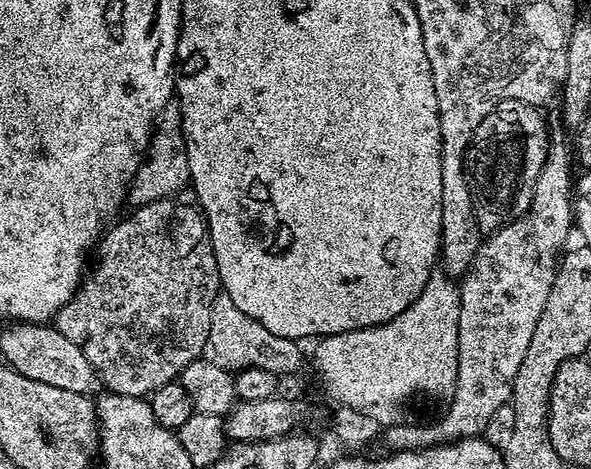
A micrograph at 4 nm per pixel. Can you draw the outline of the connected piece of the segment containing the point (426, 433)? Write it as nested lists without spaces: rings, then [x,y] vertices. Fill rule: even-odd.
[[[557,126],[551,129],[548,138],[548,153],[546,154],[546,162],[542,166],[542,170],[538,174],[538,182],[534,186],[534,198],[530,202],[530,206],[526,210],[526,214],[522,214],[517,220],[511,220],[510,223],[502,225],[501,228],[495,229],[491,234],[485,235],[480,242],[480,248],[476,251],[476,257],[472,260],[471,267],[468,268],[460,282],[461,310],[458,320],[458,370],[457,380],[454,386],[449,402],[450,406],[446,412],[446,416],[432,424],[422,424],[422,422],[412,422],[412,444],[404,444],[404,452],[413,452],[418,449],[432,448],[438,444],[452,444],[459,440],[477,439],[490,424],[496,412],[504,405],[511,401],[513,392],[514,378],[517,377],[518,369],[522,364],[522,359],[526,356],[526,349],[530,344],[534,329],[538,324],[538,318],[541,317],[542,309],[546,306],[546,299],[549,297],[550,286],[556,277],[558,261],[565,251],[564,243],[568,240],[568,235],[574,232],[574,175],[572,176],[572,160],[574,164],[574,148],[566,137],[565,129]]]

